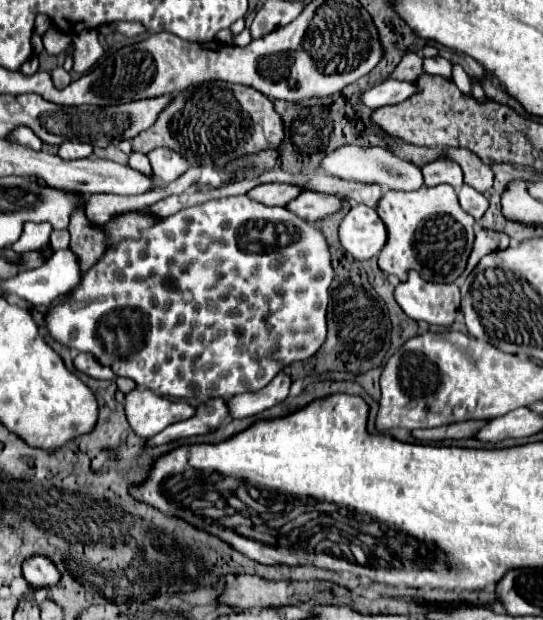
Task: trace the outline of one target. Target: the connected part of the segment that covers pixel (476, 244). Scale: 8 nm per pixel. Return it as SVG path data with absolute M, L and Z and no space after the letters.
M481 229L477 231L475 235L475 241L473 241L473 251L467 259L467 273L479 263L479 259L487 253L493 253L493 251L499 251L499 249L505 249L509 245L509 237L505 233L499 233L499 231L489 231L489 229Z

